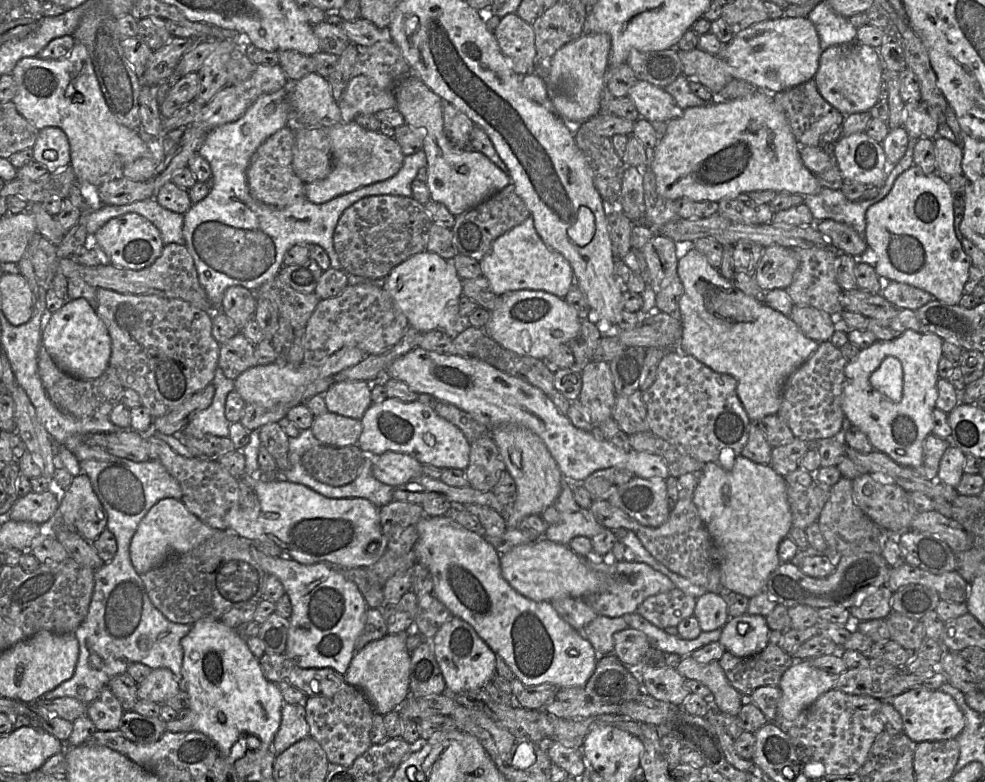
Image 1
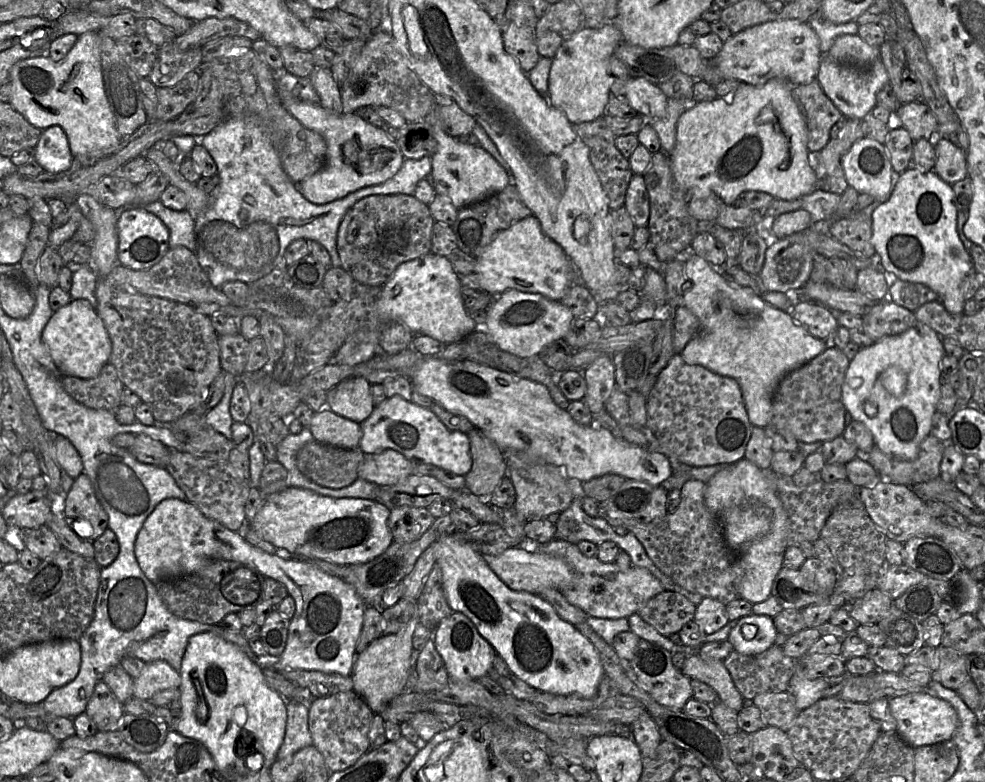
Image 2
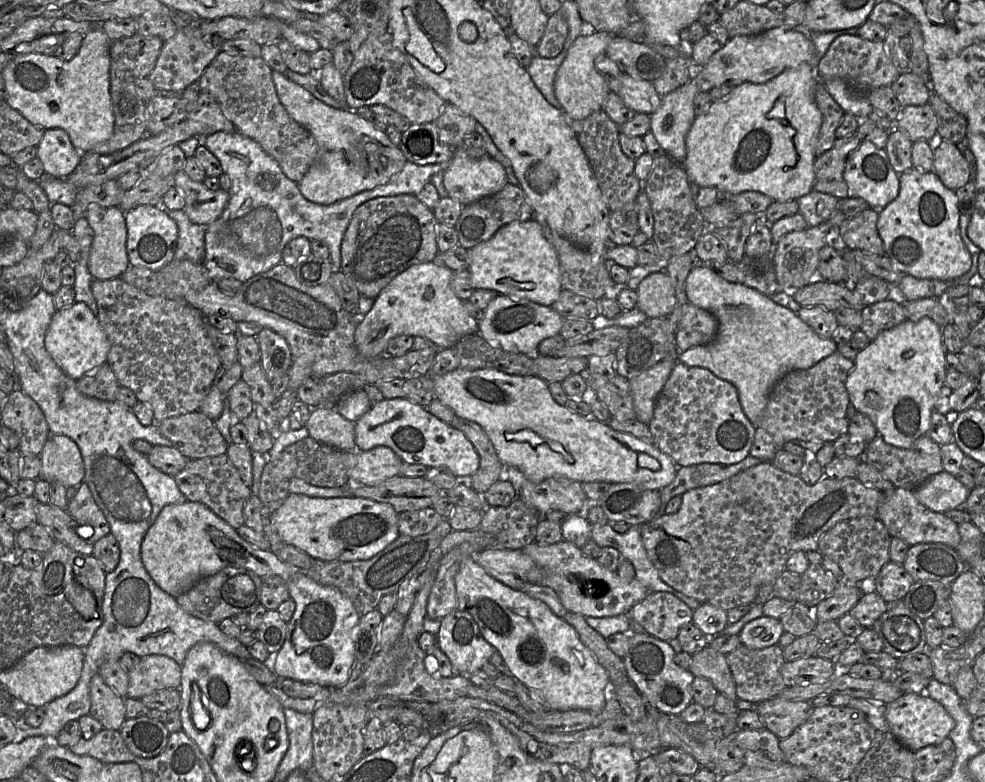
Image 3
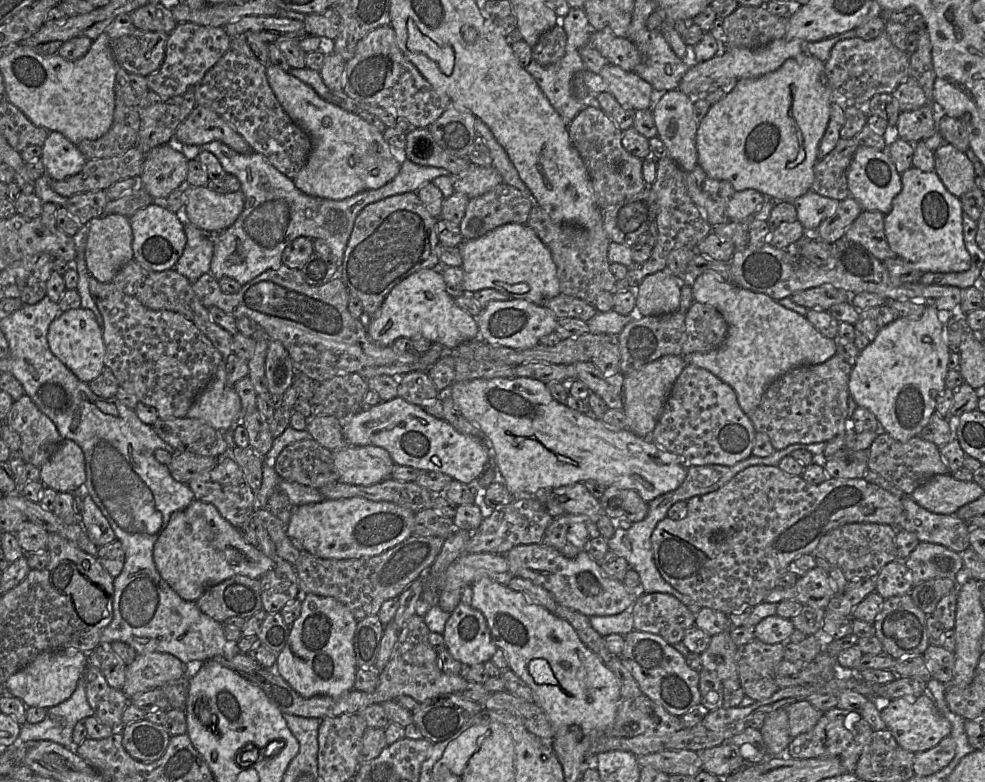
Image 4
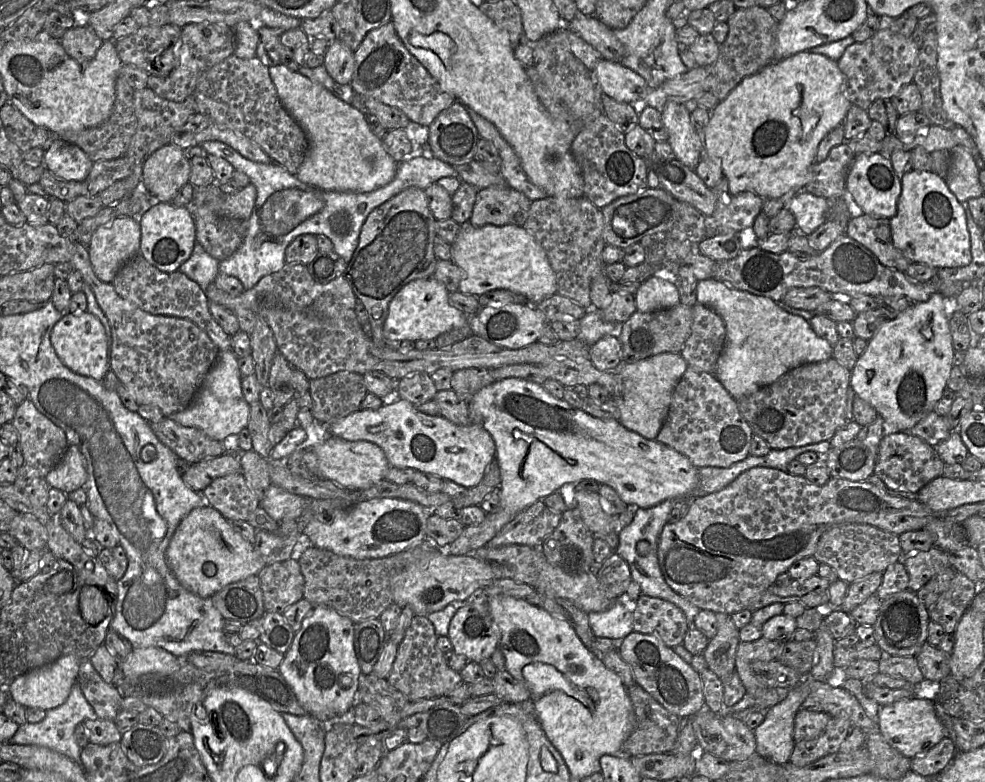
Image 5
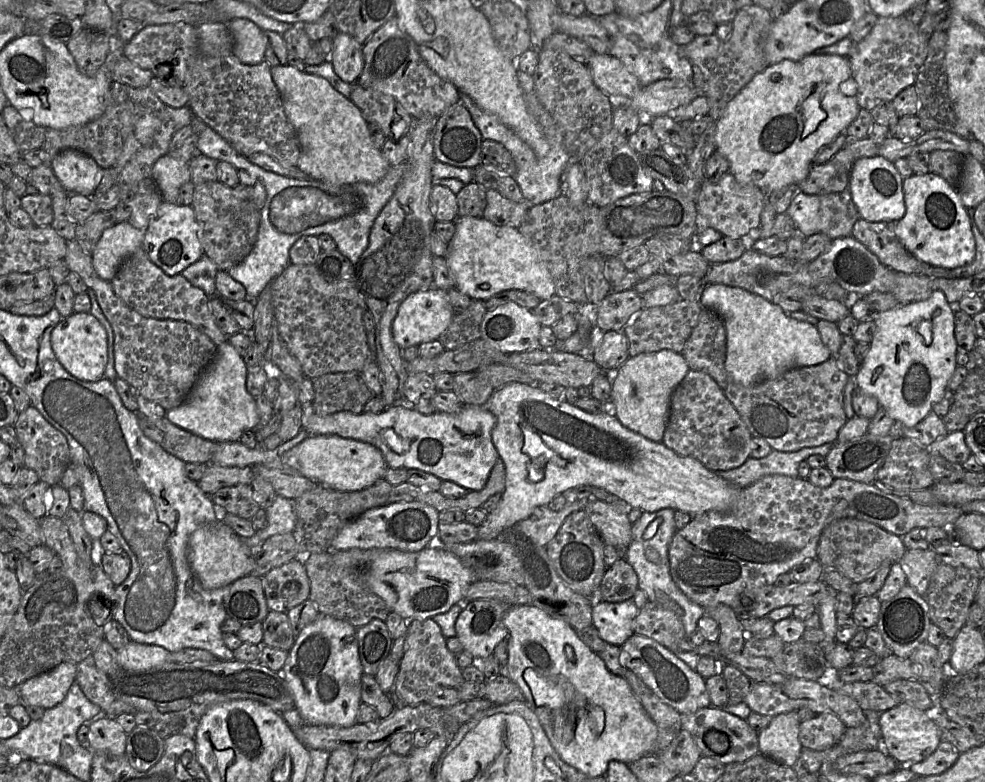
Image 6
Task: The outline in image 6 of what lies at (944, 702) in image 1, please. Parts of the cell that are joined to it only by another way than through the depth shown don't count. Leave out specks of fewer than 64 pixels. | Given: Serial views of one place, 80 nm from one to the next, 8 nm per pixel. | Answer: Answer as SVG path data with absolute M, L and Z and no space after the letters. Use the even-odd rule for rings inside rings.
M905 702L880 713L880 725L884 747L882 753L888 753L900 766L925 760L942 742L940 729L934 722L931 712L919 710Z

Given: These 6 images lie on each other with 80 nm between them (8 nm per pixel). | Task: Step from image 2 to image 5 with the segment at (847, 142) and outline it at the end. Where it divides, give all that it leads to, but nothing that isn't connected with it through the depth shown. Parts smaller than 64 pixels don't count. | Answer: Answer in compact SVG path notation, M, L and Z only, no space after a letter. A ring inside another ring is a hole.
M847 142L835 146L826 160L812 165L810 180L804 190L827 200L842 198L846 194L847 174L855 156Z

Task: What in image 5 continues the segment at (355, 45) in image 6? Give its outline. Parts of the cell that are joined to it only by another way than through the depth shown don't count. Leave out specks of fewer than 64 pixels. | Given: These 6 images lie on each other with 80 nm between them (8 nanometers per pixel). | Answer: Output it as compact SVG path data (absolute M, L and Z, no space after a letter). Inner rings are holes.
M334 40L325 53L323 65L335 82L350 84L355 65L354 52L339 40Z

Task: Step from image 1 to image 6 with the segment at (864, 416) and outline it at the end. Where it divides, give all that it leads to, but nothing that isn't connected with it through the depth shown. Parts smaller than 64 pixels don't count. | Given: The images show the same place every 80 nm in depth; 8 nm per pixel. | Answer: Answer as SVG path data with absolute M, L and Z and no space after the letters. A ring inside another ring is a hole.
M942 291L923 301L874 313L876 332L855 376L856 387L875 397L897 426L914 427L939 403L957 367L955 312Z

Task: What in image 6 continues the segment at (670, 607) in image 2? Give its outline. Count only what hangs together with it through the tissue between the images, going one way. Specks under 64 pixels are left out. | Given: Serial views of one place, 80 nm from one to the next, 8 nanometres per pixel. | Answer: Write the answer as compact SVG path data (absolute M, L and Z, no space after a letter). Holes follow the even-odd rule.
M648 601L633 620L635 634L651 638L677 652L677 644L686 637L684 626L679 617L671 610Z

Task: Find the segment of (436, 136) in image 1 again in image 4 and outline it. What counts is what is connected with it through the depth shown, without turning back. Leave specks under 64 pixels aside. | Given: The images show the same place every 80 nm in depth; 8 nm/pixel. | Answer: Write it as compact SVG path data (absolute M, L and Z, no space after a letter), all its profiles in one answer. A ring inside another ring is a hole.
M471 163L465 171L453 177L454 192L465 194L469 199L481 196L503 183L502 176L493 166L481 167Z

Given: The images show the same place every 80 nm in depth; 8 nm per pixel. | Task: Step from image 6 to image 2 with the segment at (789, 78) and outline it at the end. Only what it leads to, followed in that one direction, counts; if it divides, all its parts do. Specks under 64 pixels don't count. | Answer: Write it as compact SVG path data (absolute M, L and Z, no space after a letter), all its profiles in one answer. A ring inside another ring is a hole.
M774 78L761 86L753 86L741 83L738 89L729 98L716 98L711 101L690 103L690 107L680 116L676 127L676 144L669 154L671 170L675 181L685 191L711 191L716 194L723 203L732 204L739 196L747 191L760 191L773 196L775 199L794 200L812 193L817 189L817 180L814 172L812 154L808 151L808 132L805 118L792 95L792 85L786 80Z

